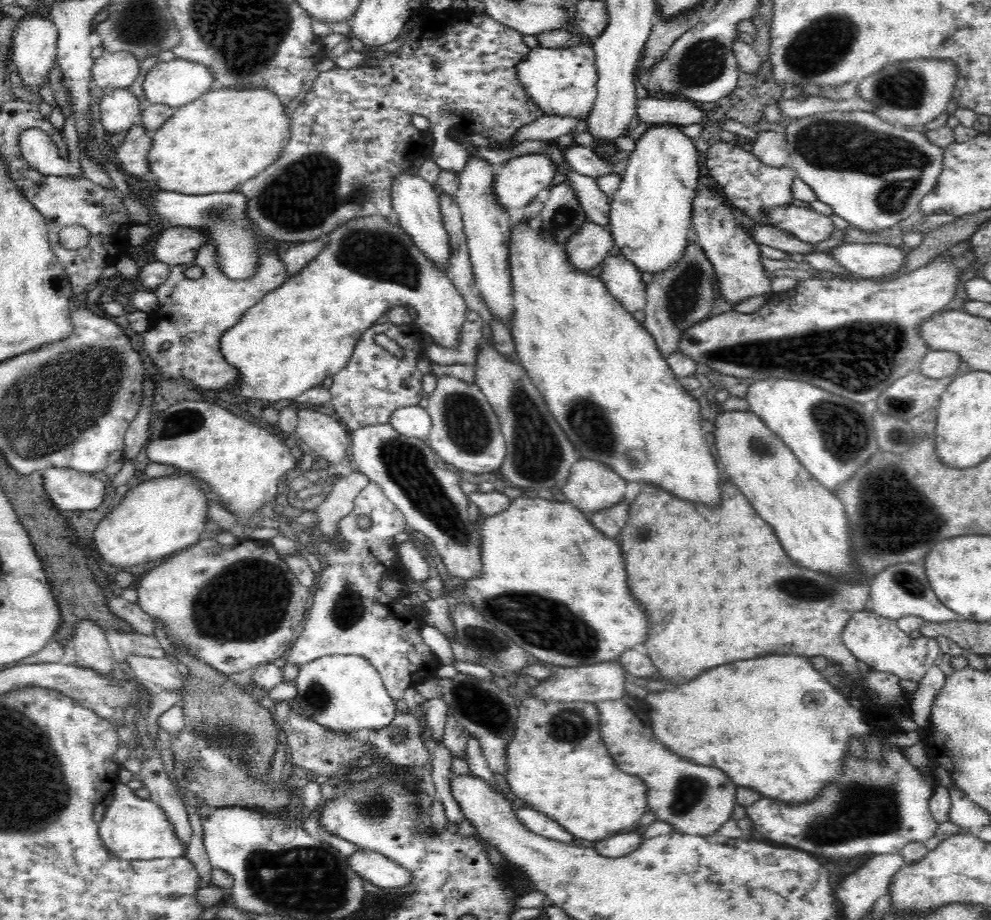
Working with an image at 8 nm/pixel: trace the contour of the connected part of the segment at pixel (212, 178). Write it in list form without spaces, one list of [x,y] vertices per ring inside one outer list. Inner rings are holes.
[[[215,85],[196,100],[177,107],[174,114],[153,132],[147,154],[150,176],[155,178],[162,190],[182,194],[202,195],[237,190],[240,182],[254,178],[270,166],[290,140],[290,121],[284,110],[282,101],[269,90]]]

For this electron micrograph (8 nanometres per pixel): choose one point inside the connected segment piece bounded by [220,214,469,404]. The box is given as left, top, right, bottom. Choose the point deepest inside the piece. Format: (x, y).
(299, 335)

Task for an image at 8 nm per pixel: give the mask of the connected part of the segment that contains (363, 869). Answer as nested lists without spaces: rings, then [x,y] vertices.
[[[376,851],[354,852],[348,856],[348,865],[363,880],[382,889],[402,889],[413,880],[412,871]]]

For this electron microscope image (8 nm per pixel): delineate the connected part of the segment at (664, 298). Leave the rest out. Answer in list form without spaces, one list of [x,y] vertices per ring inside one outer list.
[[[691,241],[688,242],[684,256],[680,260],[681,262],[671,270],[654,275],[652,282],[646,288],[647,303],[643,308],[645,312],[643,328],[654,337],[659,351],[664,356],[677,351],[680,337],[690,326],[710,318],[708,314],[712,303],[716,300],[713,297],[712,286],[716,274],[702,247]]]

